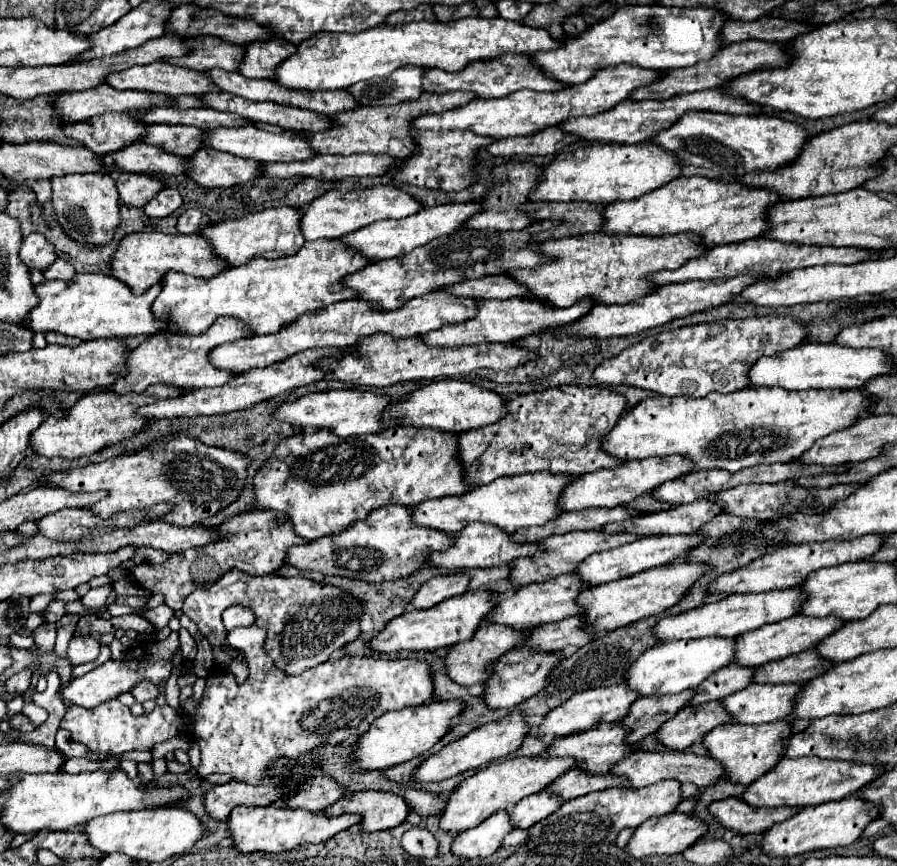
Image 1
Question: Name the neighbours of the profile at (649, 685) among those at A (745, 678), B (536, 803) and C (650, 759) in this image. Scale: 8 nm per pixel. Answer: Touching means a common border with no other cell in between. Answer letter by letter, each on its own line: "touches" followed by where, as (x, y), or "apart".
A: touches (714, 672)
B: apart
C: apart

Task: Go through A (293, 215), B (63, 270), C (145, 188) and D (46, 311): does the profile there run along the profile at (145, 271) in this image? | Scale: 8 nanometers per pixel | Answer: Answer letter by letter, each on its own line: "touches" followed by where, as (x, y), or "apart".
A: touches (214, 249)
B: apart
C: apart
D: touches (130, 287)

